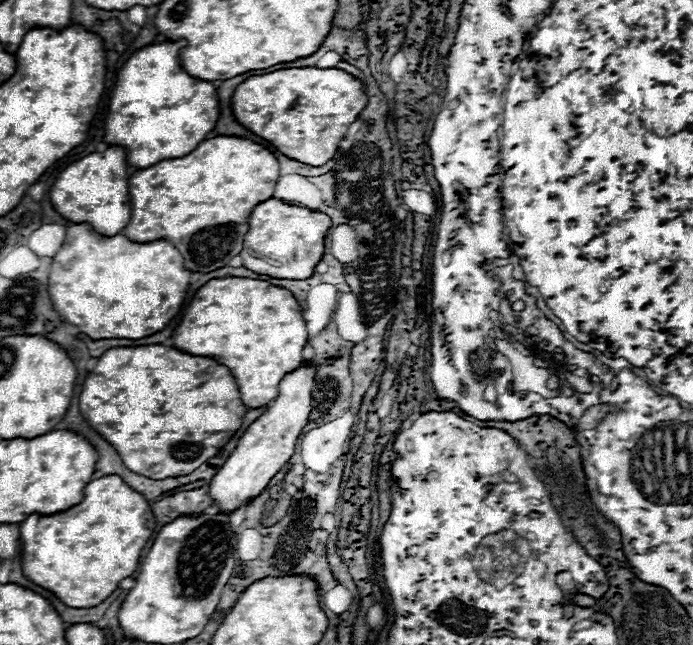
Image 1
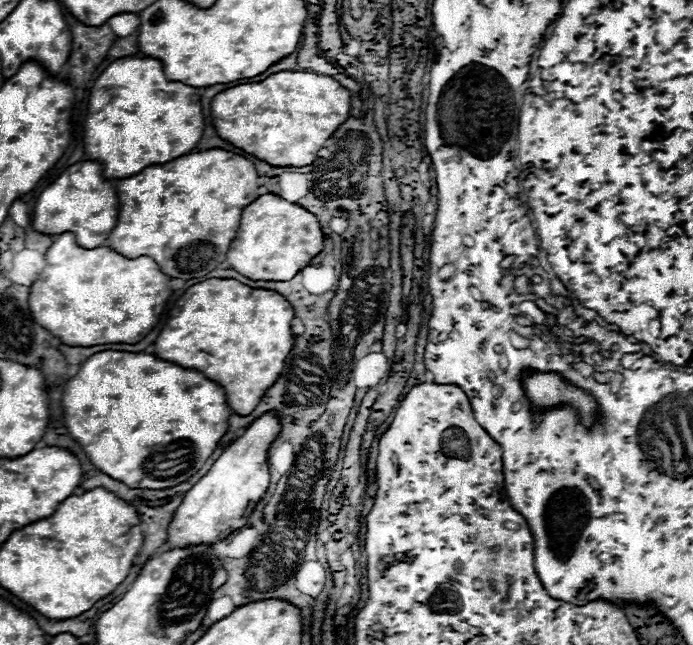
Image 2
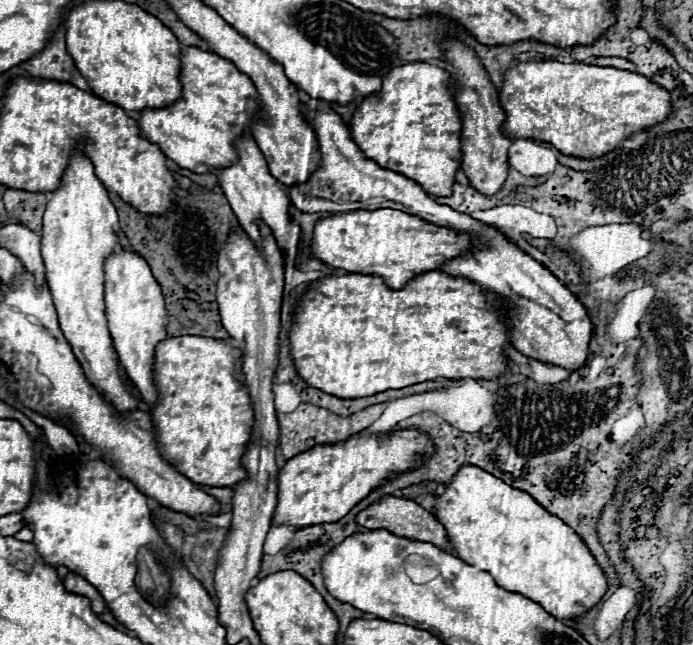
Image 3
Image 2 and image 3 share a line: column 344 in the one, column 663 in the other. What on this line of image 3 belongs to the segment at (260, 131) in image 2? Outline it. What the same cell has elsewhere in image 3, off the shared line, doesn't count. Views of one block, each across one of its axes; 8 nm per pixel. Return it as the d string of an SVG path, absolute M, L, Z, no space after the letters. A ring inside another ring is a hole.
M556 60L542 62L514 62L502 76L500 106L506 112L502 124L502 134L510 140L540 140L558 148L562 154L578 158L594 158L612 152L622 140L632 132L644 130L660 120L666 120L670 114L670 94L662 86L654 84L646 76L610 68L610 66L592 66L592 64L564 64Z

